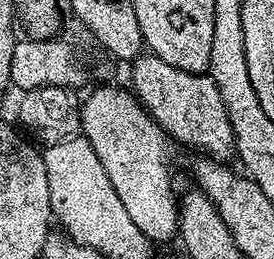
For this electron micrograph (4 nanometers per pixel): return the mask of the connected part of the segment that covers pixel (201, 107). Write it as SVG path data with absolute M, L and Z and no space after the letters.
M153 53L139 55L131 67L134 68L130 71L129 86L133 94L175 144L183 143L194 151L202 151L198 153L203 156L219 161L235 158L232 121L228 121L228 109L224 109L220 89L216 89L216 81L212 81L209 74L194 75L176 69L176 65L168 65L168 61Z

